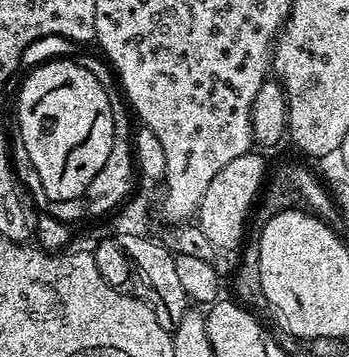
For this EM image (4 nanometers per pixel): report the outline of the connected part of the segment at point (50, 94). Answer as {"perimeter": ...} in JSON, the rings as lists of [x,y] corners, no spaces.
{"perimeter":[[[47,62],[39,66],[23,82],[19,90],[19,138],[31,161],[34,177],[41,180],[43,198],[47,202],[73,202],[87,193],[89,184],[101,164],[109,157],[115,135],[115,113],[109,108],[105,88],[87,71],[86,65],[75,62]]]}

